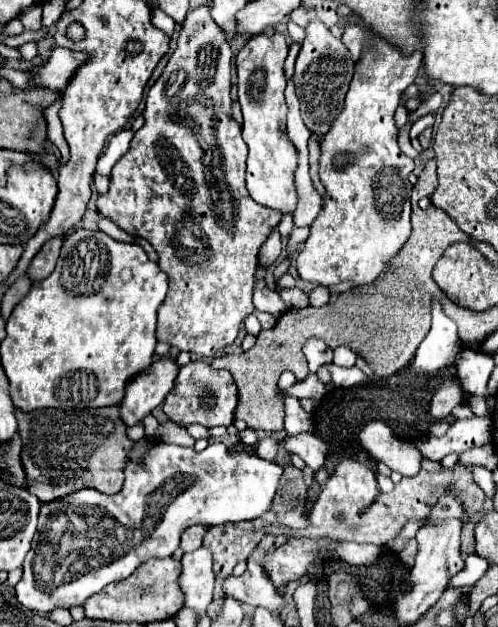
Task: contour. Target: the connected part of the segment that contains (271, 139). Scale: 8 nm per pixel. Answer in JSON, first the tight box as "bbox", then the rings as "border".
{"bbox":[238,32,298,214],"border":[[[276,32],[272,36],[258,34],[238,52],[238,102],[242,106],[242,134],[248,144],[248,168],[246,168],[246,186],[250,196],[268,208],[274,208],[282,214],[294,214],[298,206],[296,192],[296,168],[298,168],[298,150],[288,138],[286,132],[286,114],[288,106],[284,102],[284,60],[288,54],[288,40],[284,34]]]}

